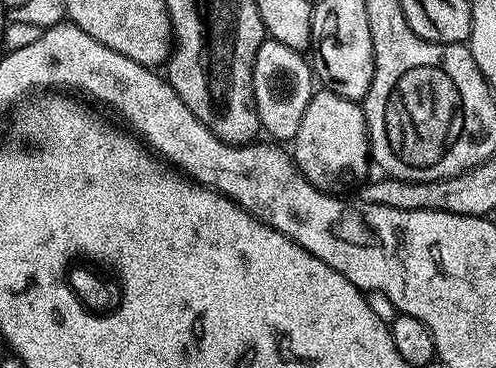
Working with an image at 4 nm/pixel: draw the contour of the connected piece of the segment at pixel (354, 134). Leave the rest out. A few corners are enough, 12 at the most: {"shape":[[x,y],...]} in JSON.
{"shape":[[312,94],[293,162],[313,186],[362,180],[371,159],[354,99]]}

